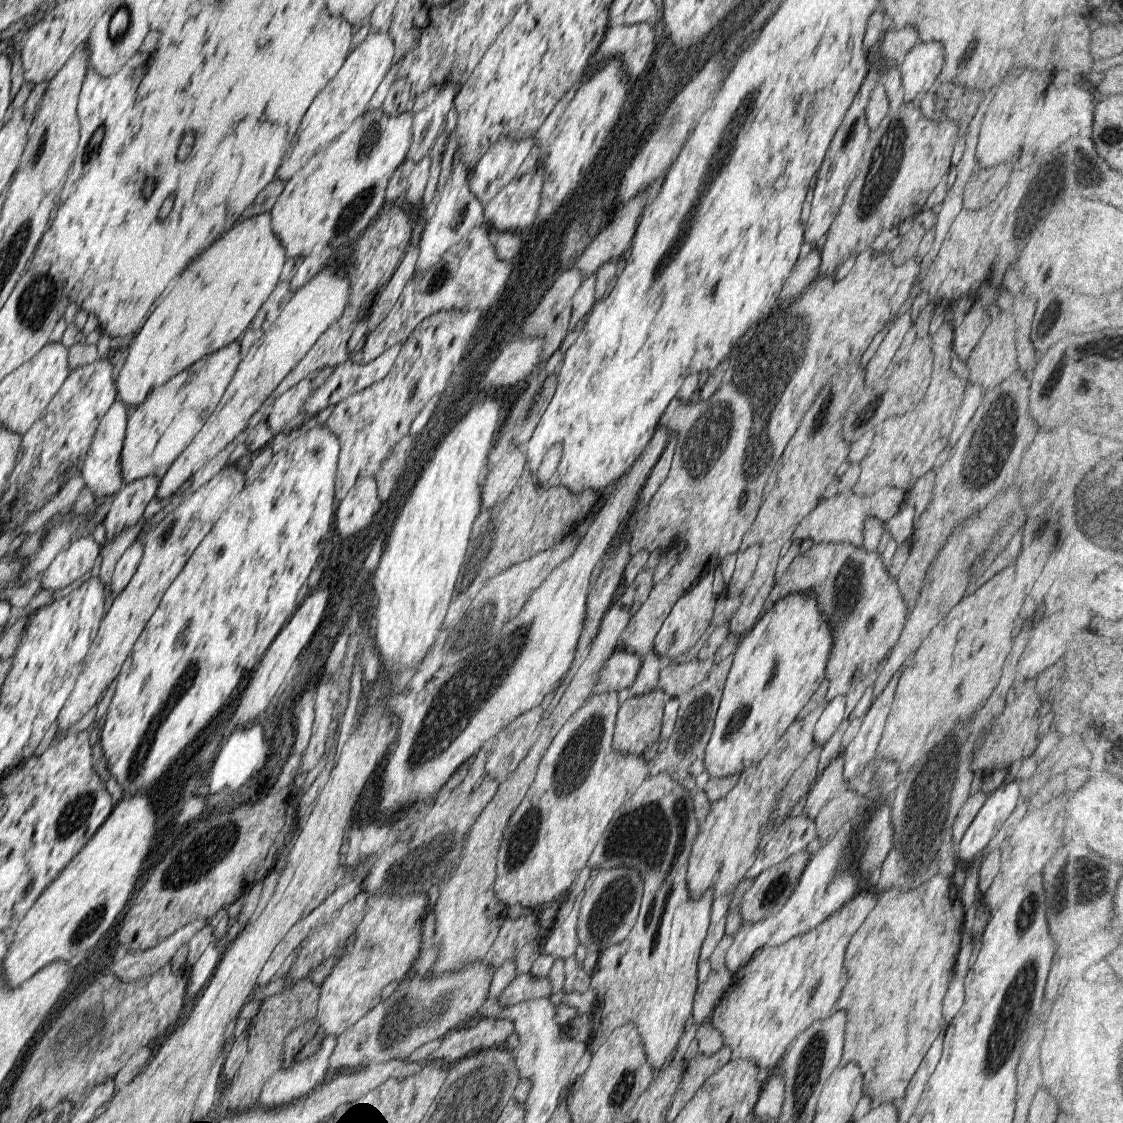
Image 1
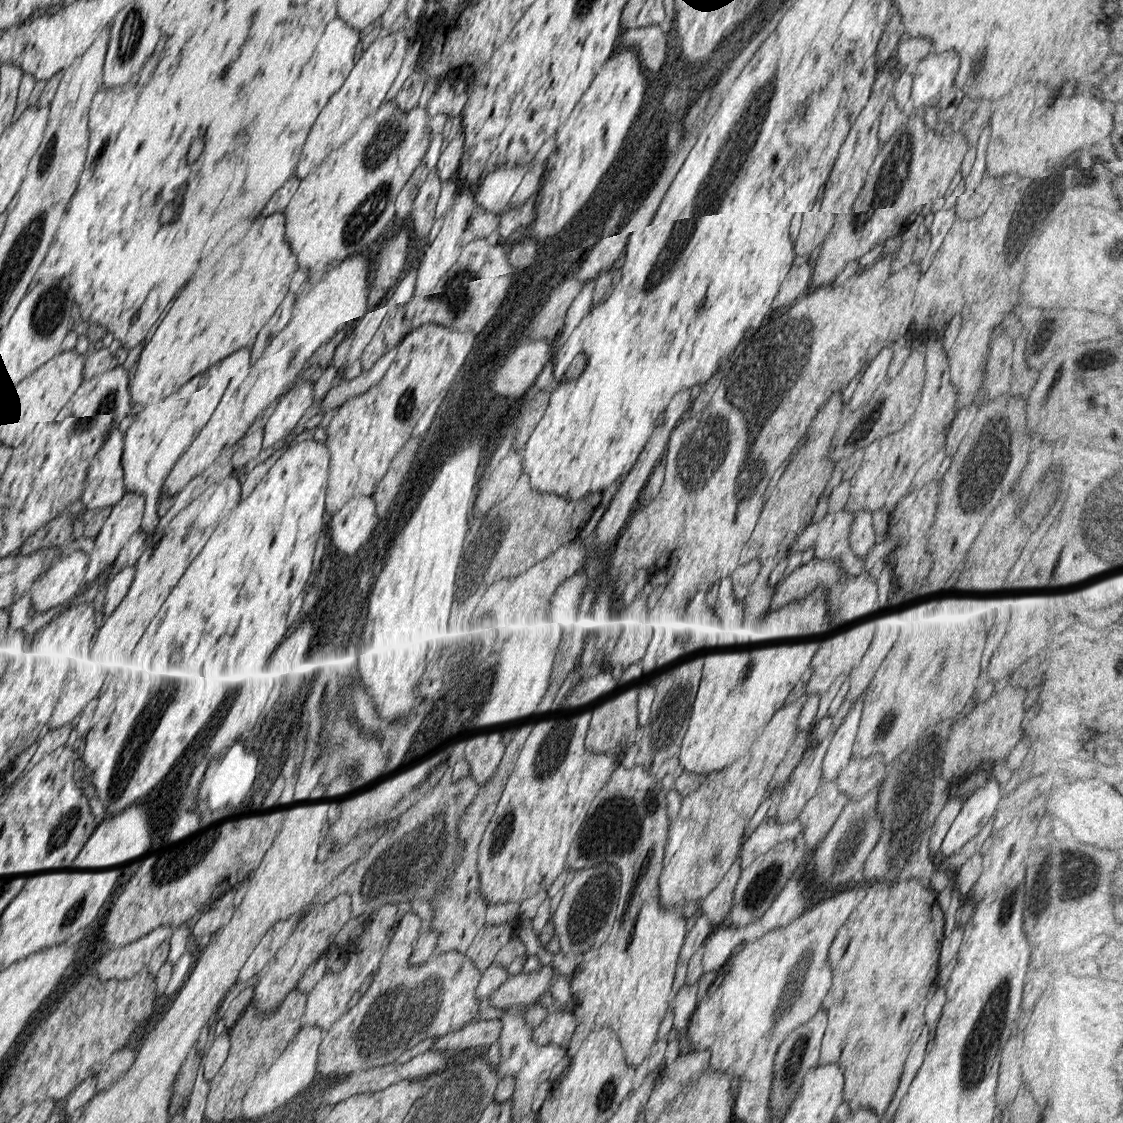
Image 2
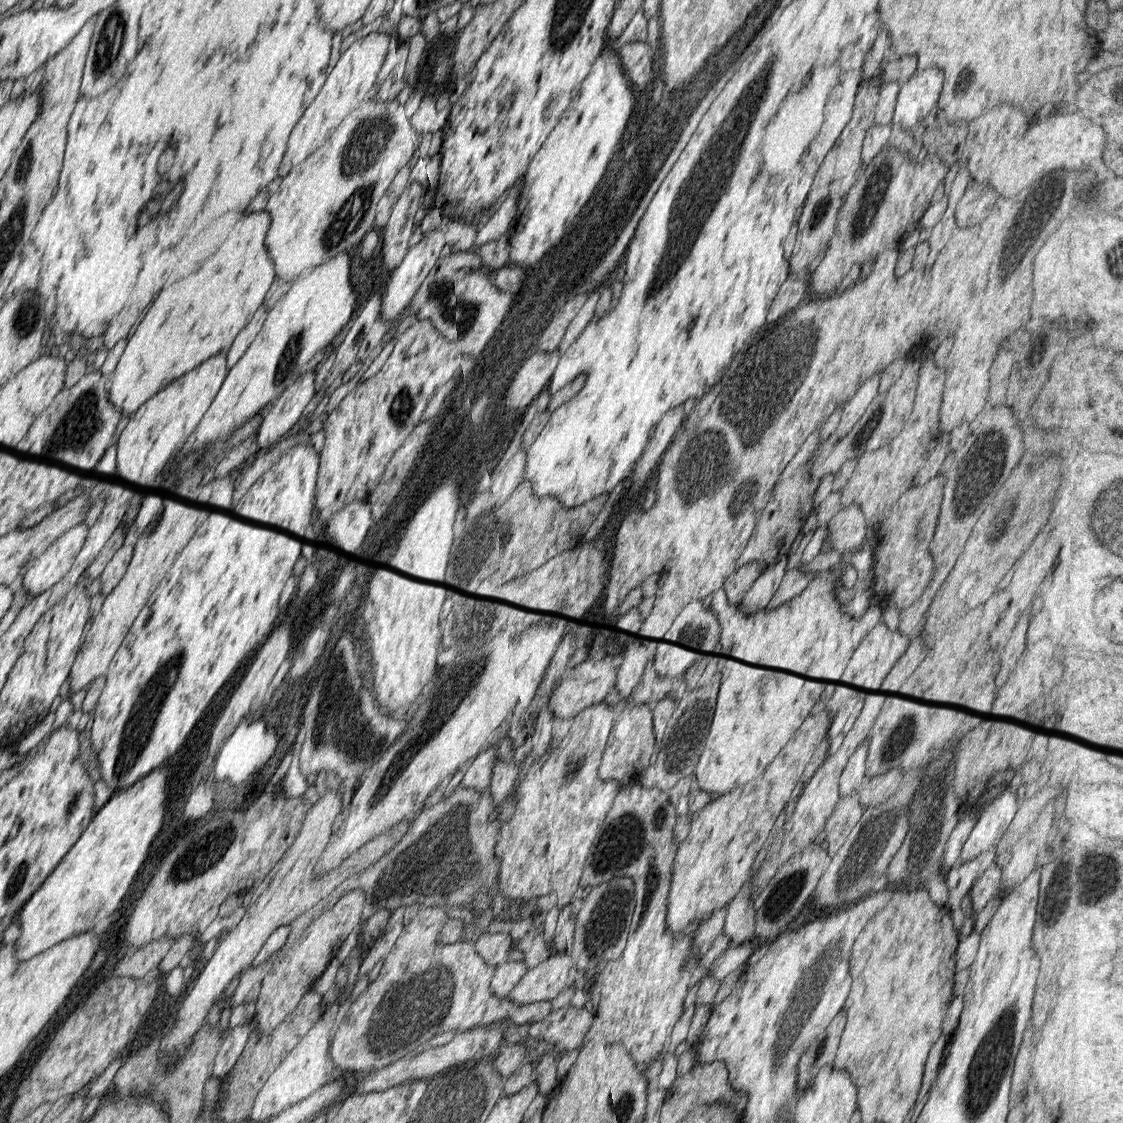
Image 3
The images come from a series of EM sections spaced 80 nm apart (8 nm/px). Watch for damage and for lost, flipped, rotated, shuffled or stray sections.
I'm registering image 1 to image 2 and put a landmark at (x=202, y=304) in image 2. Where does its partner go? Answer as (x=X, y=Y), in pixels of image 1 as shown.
(x=187, y=303)

